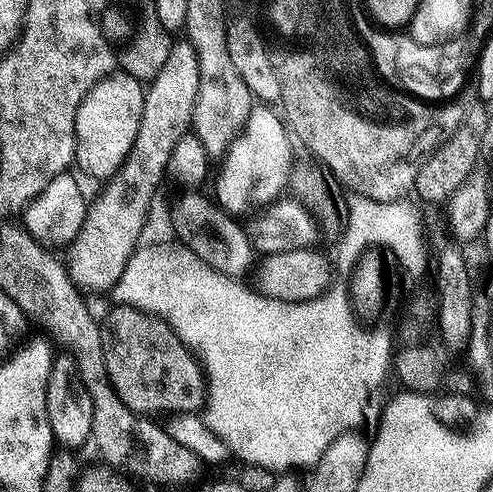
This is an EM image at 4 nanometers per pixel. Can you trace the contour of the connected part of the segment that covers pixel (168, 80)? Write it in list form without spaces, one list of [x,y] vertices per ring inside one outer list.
[[[188,40],[174,41],[171,52],[167,56],[159,76],[155,76],[148,83],[143,100],[142,120],[135,135],[134,144],[125,157],[125,162],[116,170],[111,178],[104,183],[101,195],[92,199],[91,205],[86,212],[81,231],[68,247],[69,262],[67,258],[67,269],[69,279],[77,283],[82,291],[105,290],[112,291],[114,284],[123,276],[123,268],[127,268],[127,260],[137,249],[142,241],[141,233],[145,230],[145,221],[149,218],[149,205],[161,186],[161,181],[166,181],[169,161],[171,160],[171,148],[179,144],[183,135],[190,133],[193,124],[193,105],[197,99],[199,90],[198,60],[195,56],[195,48],[191,48]]]

